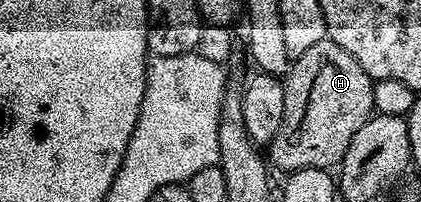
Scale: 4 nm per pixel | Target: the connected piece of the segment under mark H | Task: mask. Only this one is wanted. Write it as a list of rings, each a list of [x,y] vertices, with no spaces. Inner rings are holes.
[[[324,39],[315,42],[304,54],[299,54],[289,65],[289,71],[283,77],[285,85],[285,101],[283,102],[283,122],[275,134],[275,138],[267,146],[267,160],[274,169],[282,168],[282,173],[298,172],[304,168],[332,169],[340,165],[345,157],[347,146],[351,146],[351,138],[359,134],[359,126],[363,126],[374,115],[373,85],[374,80],[339,46],[334,40]]]

